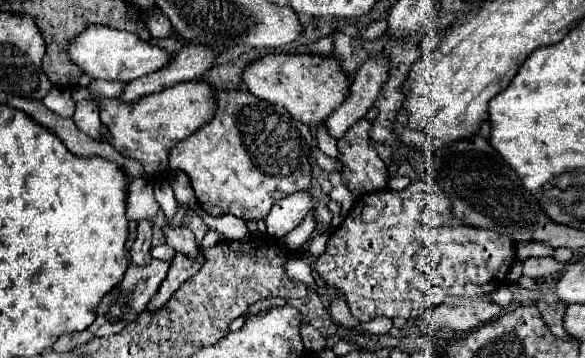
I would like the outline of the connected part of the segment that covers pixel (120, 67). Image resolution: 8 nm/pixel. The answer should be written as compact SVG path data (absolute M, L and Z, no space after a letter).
M91 24L89 28L85 28L85 32L77 34L69 42L67 52L69 52L69 58L89 78L123 80L123 82L131 82L131 80L135 80L139 76L145 76L149 72L155 72L155 70L163 68L165 62L171 58L171 54L167 54L159 46L141 42L141 38L137 34L125 32L125 30L115 30L115 28L101 26L101 24Z

